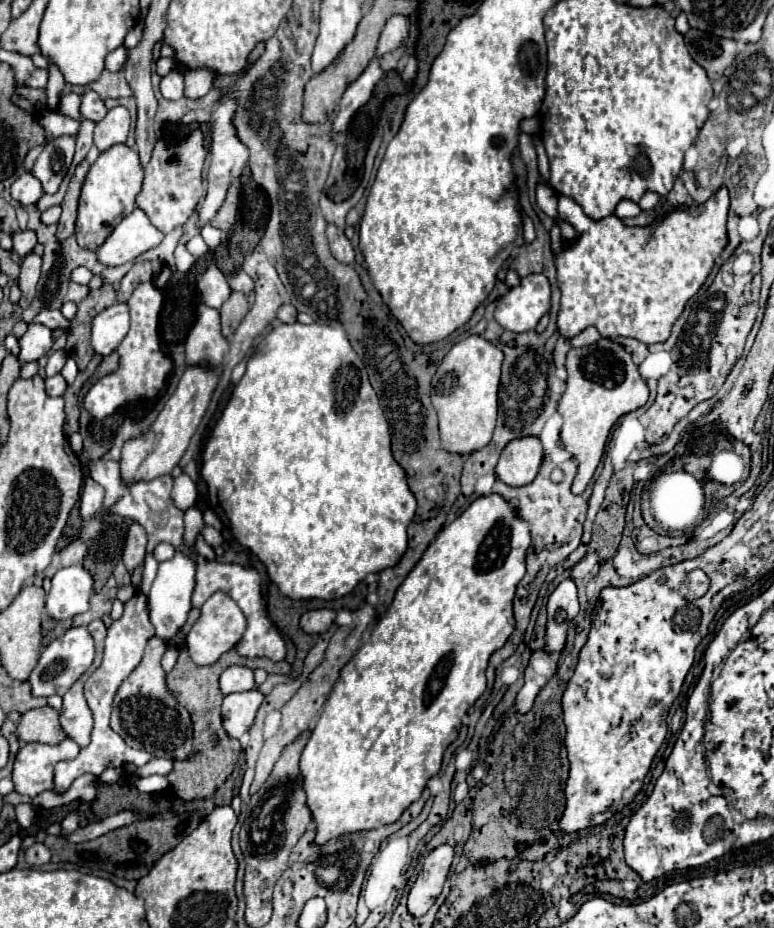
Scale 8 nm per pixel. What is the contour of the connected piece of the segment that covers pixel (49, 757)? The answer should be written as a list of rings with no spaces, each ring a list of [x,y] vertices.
[[[66,738],[56,746],[38,742],[24,744],[16,756],[12,772],[16,792],[28,798],[34,798],[44,790],[54,792],[54,766],[60,760],[76,758],[78,752],[80,746],[72,738]]]

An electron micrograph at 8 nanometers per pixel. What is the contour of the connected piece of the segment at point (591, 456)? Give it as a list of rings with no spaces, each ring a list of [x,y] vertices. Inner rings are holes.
[[[602,338],[588,348],[572,348],[566,356],[566,370],[566,392],[558,402],[558,414],[564,420],[560,440],[564,448],[578,460],[578,474],[572,484],[572,492],[580,494],[600,464],[608,442],[608,432],[612,430],[614,422],[626,412],[638,410],[646,404],[648,386],[642,380],[638,366],[632,362],[632,356],[620,344],[608,338]]]

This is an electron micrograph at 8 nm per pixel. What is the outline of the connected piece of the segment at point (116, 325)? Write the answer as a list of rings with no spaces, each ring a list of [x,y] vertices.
[[[116,302],[102,310],[92,320],[92,348],[94,352],[108,356],[118,348],[122,338],[128,334],[130,314],[126,302]]]

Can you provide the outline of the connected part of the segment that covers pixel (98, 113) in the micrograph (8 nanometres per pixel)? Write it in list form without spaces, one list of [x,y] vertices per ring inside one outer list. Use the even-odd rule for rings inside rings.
[[[92,90],[84,92],[82,94],[82,104],[80,104],[80,114],[82,118],[88,118],[88,120],[94,120],[94,122],[100,122],[104,116],[106,116],[106,106],[104,102],[100,100],[100,96]]]

